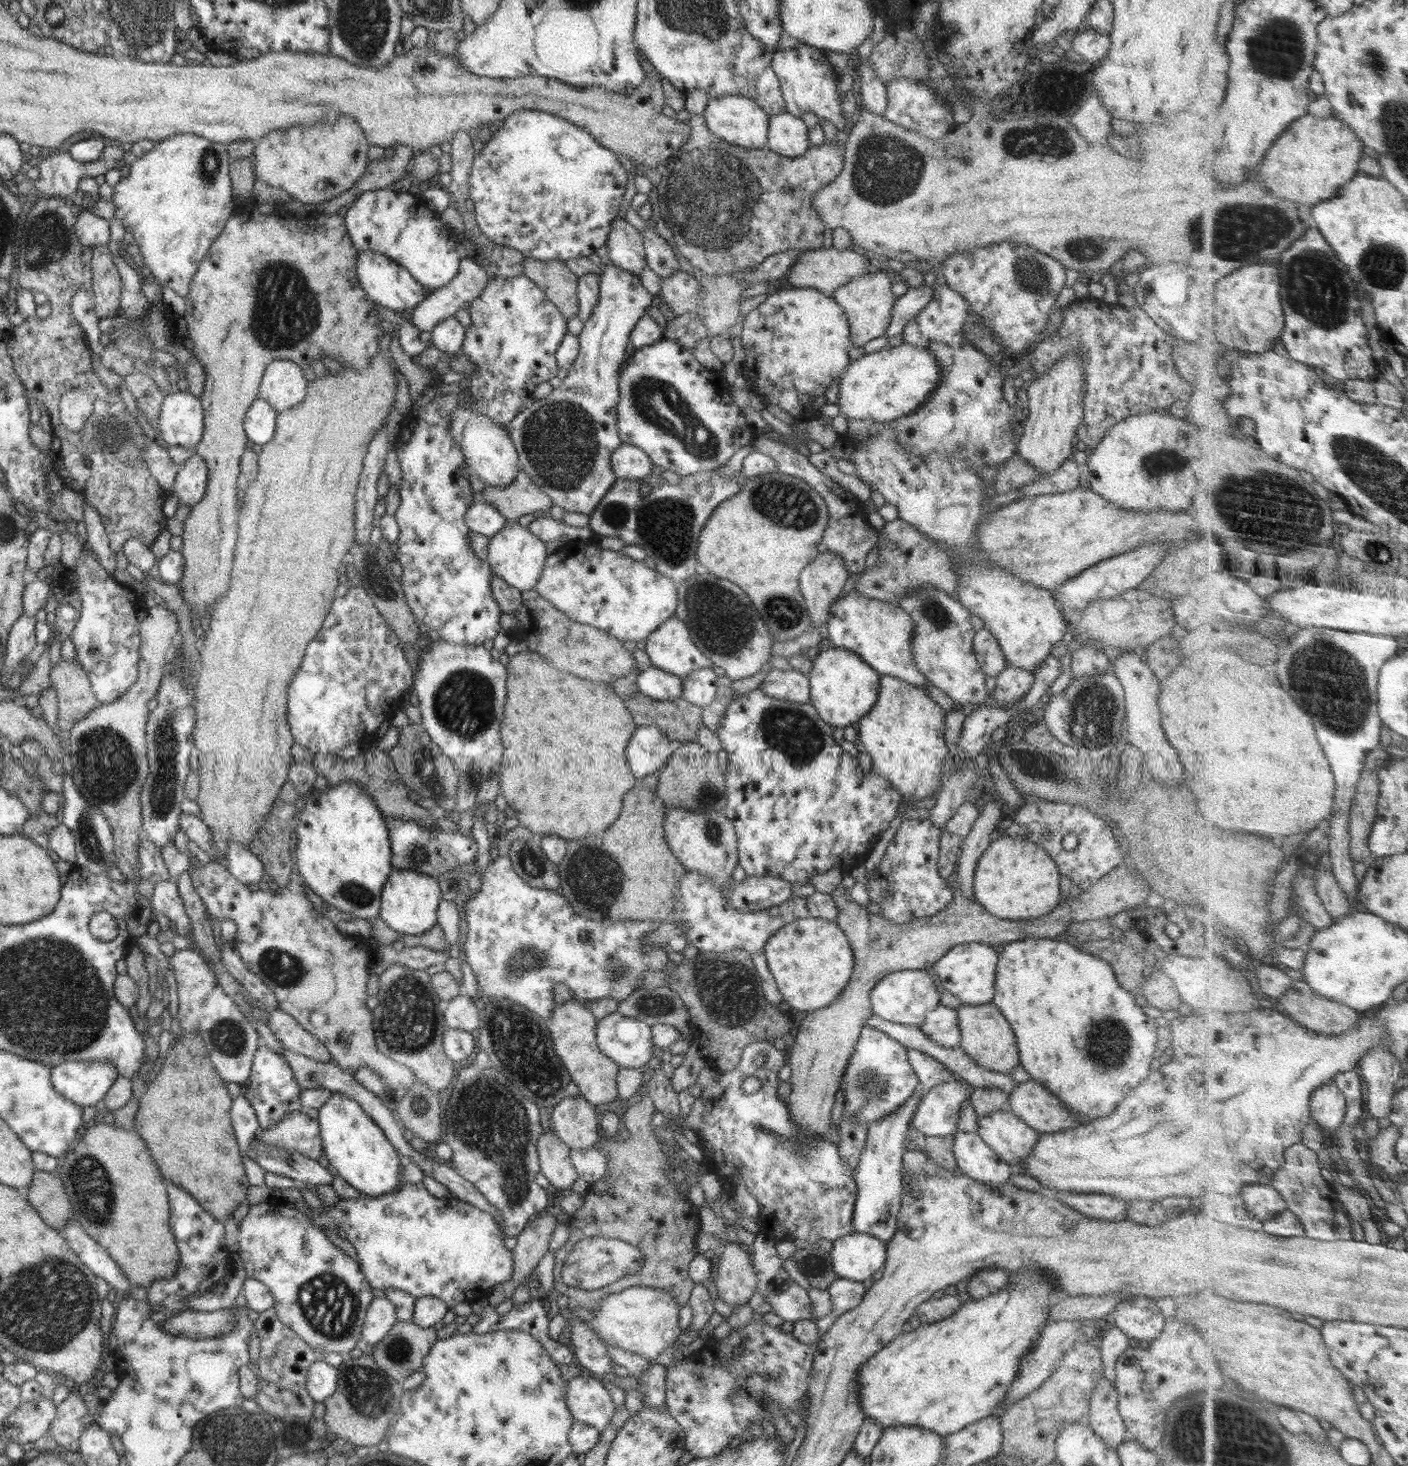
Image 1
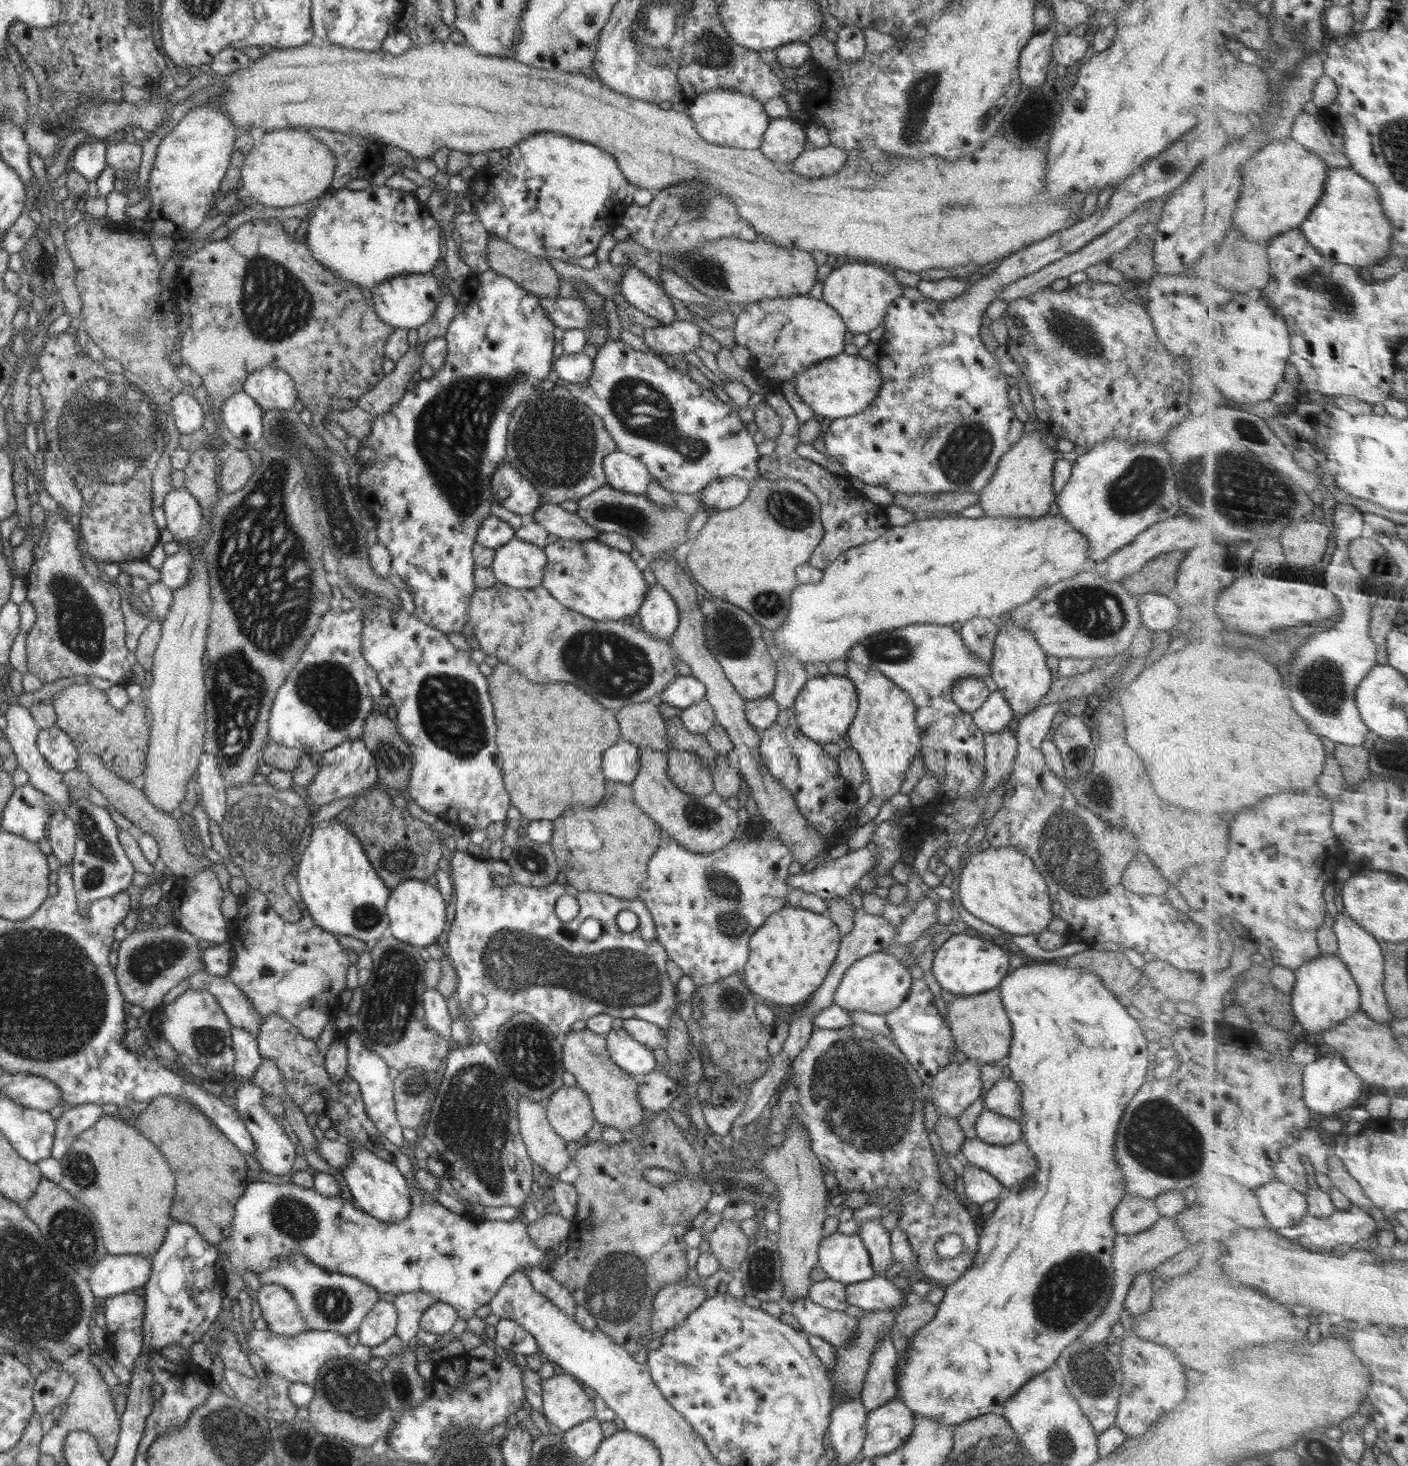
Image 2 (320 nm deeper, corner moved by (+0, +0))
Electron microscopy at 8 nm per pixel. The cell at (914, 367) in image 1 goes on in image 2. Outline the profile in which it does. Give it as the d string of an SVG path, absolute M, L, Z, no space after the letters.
M842 352L817 362L814 366L808 366L795 376L793 384L796 394L814 410L816 416L832 420L862 414L861 410L876 398L876 393L881 387L881 378L881 372L874 362L860 357L859 354Z

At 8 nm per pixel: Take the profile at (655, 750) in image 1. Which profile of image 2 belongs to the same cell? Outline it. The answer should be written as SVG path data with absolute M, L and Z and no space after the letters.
M621 738L602 756L602 768L607 781L631 783L640 767L640 748Z

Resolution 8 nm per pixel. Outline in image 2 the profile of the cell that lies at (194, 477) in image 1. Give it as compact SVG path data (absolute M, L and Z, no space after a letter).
M184 486L172 489L166 495L163 509L166 517L166 528L181 545L193 540L204 525L201 506L193 494Z

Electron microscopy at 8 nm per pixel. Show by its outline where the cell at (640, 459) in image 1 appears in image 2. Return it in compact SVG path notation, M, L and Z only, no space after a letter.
M618 450L604 457L603 471L608 485L630 494L644 494L654 480L642 461Z

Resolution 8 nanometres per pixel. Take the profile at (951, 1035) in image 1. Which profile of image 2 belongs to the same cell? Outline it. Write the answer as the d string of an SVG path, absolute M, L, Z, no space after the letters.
M914 979L910 985L906 1000L895 1009L884 1014L890 1027L893 1042L904 1053L908 1062L914 1067L917 1075L930 1086L934 1075L952 1061L951 1056L956 1052L949 1025L944 1022L930 993L926 981Z

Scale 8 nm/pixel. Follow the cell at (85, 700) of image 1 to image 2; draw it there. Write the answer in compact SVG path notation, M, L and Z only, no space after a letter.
M72 684L56 694L53 708L57 727L66 731L78 753L91 753L100 757L105 767L120 778L131 782L146 768L149 727L146 725L144 698L129 700L121 709L114 708L105 692L94 685Z

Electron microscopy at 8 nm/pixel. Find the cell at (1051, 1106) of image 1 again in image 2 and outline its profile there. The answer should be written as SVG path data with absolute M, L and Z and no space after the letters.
M1010 1077L1000 1078L983 1098L984 1107L1011 1119L1022 1117L1022 1092Z

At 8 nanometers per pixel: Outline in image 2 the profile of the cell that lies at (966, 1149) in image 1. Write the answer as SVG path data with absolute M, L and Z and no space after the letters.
M964 1162L964 1165L963 1180L968 1202L983 1205L1002 1196L1005 1188L994 1176L970 1163Z

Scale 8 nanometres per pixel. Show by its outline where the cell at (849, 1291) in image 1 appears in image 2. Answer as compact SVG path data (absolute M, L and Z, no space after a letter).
M875 1274L870 1280L847 1285L846 1294L850 1305L865 1311L899 1310L905 1306L899 1283L884 1275Z

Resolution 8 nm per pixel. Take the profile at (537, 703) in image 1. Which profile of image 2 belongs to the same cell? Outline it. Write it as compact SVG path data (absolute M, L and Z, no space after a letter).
M499 663L497 666L493 666L492 674L487 677L490 700L494 704L496 728L498 728L496 730L496 744L498 744L498 750L502 754L502 760L504 760L503 783L509 794L511 804L518 808L521 814L528 818L529 821L540 820L540 818L554 820L554 818L558 818L558 814L562 814L568 808L568 804L584 804L587 807L596 806L603 799L606 792L605 784L607 780L602 774L602 756L606 750L610 749L610 746L614 746L613 744L616 744L622 738L620 727L615 717L617 711L604 708L602 704L596 702L586 692L582 692L580 688L576 688L572 684L562 684L562 682L556 682L556 684L534 684L534 682L530 682L524 674L520 674L520 671L514 670L514 668L514 666Z

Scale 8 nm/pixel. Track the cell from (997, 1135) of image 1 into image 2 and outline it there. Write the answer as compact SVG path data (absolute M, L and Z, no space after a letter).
M986 1108L978 1116L976 1137L990 1145L1006 1146L1022 1139L1022 1128L1015 1120Z

